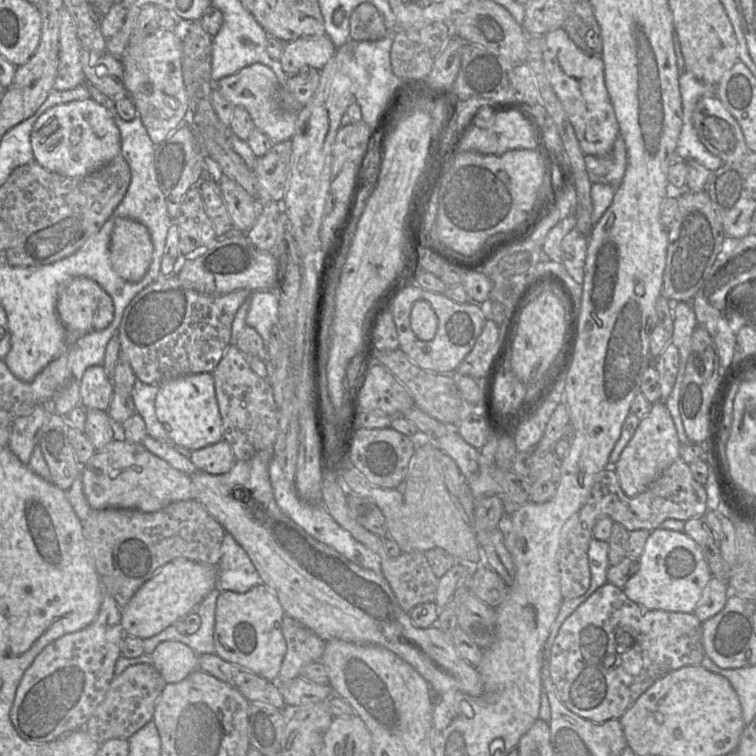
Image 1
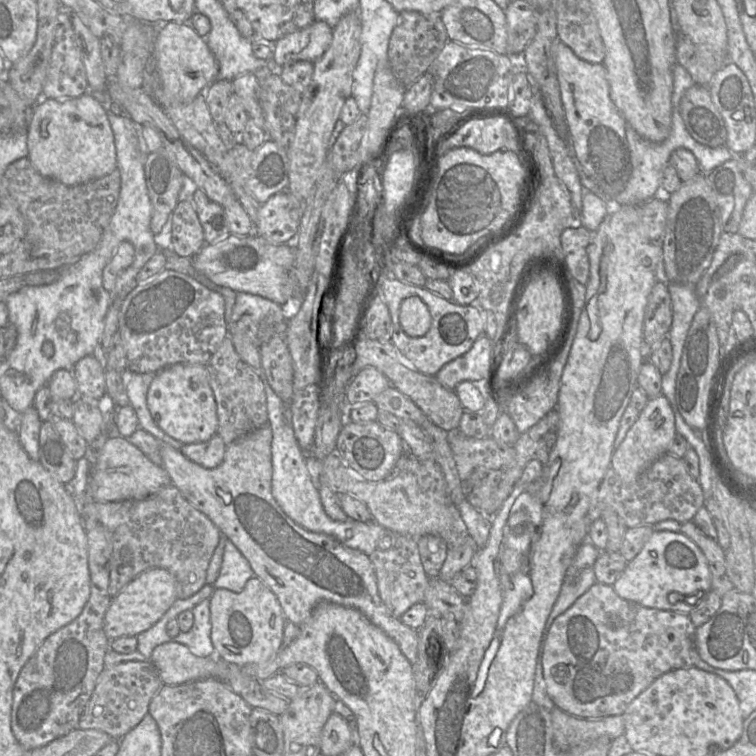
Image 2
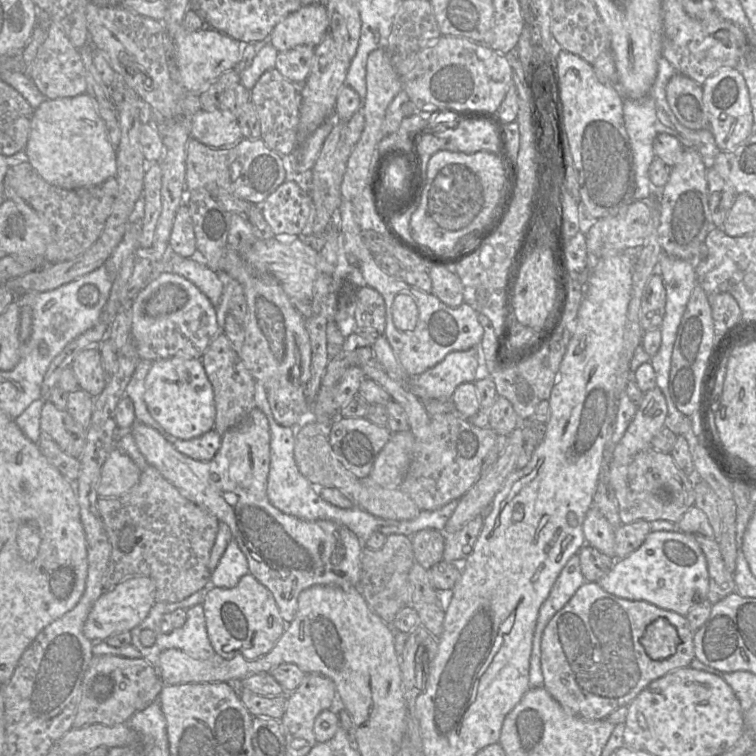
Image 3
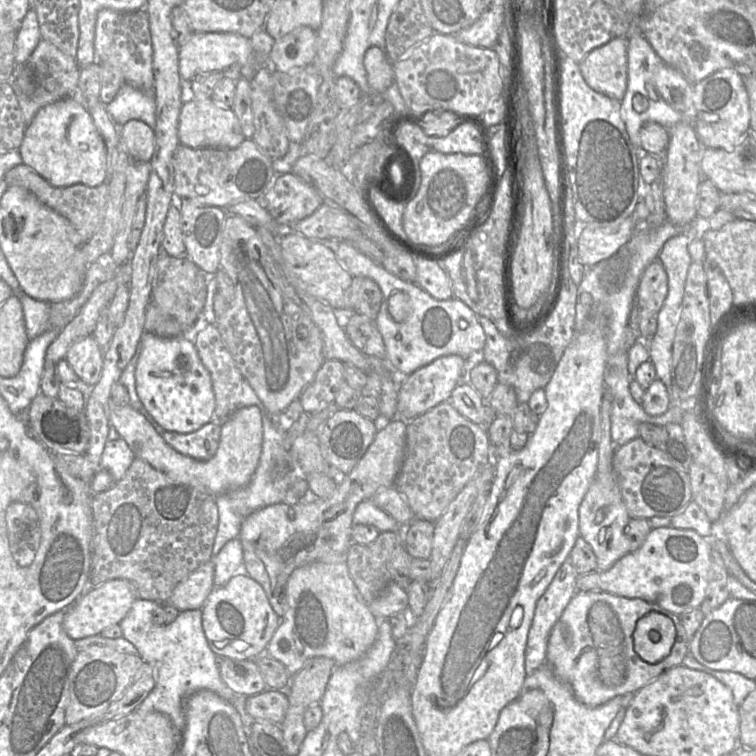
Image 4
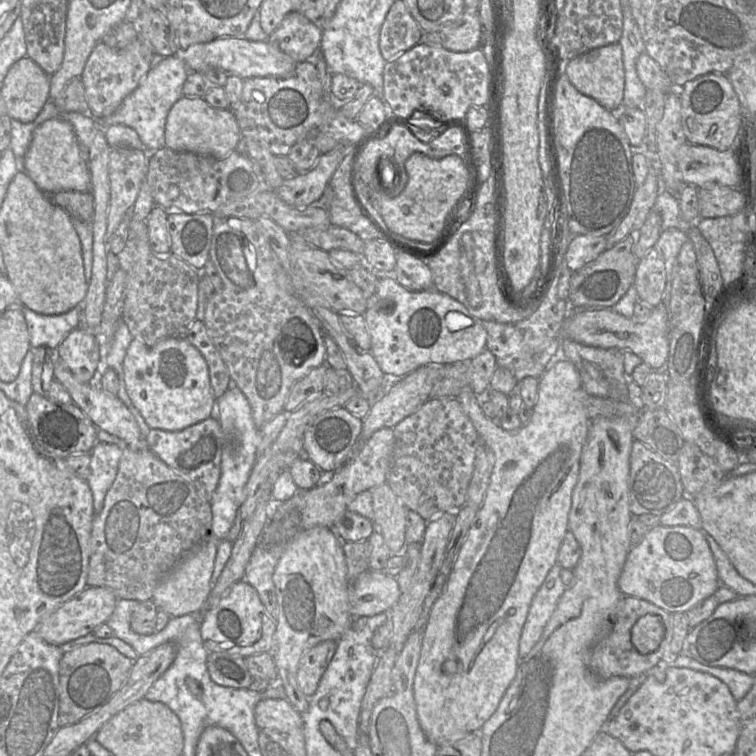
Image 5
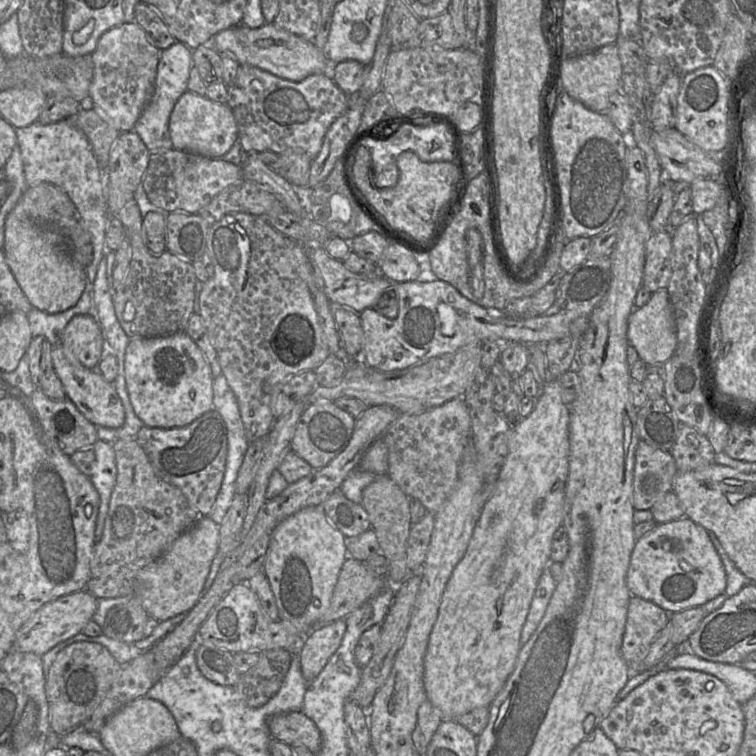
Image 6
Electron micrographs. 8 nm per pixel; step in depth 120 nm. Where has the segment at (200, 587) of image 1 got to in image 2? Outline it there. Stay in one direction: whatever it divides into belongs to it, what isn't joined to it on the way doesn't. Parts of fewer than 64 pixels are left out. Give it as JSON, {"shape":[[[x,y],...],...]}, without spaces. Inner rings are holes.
{"shape":[[[151,568],[135,577],[113,597],[104,619],[104,630],[110,640],[137,636],[156,624],[177,600],[176,581],[163,568]]]}

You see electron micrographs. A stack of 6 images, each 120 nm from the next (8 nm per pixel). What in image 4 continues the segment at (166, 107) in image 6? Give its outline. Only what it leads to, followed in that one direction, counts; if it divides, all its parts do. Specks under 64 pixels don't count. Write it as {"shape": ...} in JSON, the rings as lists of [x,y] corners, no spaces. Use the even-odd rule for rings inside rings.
{"shape":[[[124,84],[106,110],[114,123],[124,125],[130,120],[140,120],[155,130],[156,100],[153,93]]]}

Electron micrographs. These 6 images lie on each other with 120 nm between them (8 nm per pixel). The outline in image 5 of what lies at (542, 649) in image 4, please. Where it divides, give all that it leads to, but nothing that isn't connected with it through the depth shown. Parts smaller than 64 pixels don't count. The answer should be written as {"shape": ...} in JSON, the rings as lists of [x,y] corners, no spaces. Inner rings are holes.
{"shape":[[[556,563],[548,572],[535,594],[519,642],[519,657],[525,657],[541,638],[545,626],[566,590],[560,573],[563,567]]]}

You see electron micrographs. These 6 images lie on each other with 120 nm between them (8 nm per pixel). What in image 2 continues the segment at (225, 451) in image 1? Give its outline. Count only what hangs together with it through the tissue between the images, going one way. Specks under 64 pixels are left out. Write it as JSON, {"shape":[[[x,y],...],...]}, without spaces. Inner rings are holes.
{"shape":[[[215,434],[205,442],[184,444],[179,451],[191,461],[207,469],[218,467],[224,458],[226,444]]]}

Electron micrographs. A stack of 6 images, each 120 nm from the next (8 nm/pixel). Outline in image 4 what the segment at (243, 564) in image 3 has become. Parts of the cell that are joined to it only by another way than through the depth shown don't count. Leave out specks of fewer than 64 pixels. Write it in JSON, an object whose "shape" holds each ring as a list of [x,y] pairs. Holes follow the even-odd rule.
{"shape":[[[238,538],[228,541],[214,557],[214,585],[224,586],[235,575],[247,574],[242,544]]]}

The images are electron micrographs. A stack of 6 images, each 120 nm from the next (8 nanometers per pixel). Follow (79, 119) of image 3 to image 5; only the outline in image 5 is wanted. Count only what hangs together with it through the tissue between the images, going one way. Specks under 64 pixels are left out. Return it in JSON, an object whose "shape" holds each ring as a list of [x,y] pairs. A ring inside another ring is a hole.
{"shape":[[[62,118],[47,119],[34,129],[23,162],[24,170],[45,193],[91,191],[87,152],[81,148],[72,125]]]}

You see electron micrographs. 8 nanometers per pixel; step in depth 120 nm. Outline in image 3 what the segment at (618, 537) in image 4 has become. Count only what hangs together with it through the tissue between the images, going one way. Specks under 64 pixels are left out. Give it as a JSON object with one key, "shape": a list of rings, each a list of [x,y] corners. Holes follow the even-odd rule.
{"shape":[[[594,505],[586,513],[583,533],[586,544],[607,556],[614,557],[615,528]]]}

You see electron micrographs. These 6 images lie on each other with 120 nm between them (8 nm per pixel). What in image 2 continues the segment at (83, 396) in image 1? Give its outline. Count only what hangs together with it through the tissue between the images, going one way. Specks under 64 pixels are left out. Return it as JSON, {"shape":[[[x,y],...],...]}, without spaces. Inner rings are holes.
{"shape":[[[93,355],[81,358],[73,367],[78,395],[100,400],[106,395],[105,364]]]}

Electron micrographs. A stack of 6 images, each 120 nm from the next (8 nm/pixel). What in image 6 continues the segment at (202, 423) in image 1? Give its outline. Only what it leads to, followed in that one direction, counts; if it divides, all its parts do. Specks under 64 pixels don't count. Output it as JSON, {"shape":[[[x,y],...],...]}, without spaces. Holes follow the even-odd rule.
{"shape":[[[187,333],[130,339],[124,368],[131,404],[144,426],[183,427],[214,409],[210,365]]]}

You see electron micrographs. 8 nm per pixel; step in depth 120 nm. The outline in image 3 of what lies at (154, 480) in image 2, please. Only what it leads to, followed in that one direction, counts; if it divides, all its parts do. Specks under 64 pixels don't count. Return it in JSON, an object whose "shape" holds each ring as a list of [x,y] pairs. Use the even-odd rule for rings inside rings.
{"shape":[[[114,446],[103,464],[97,493],[105,498],[121,496],[138,483],[140,475],[134,461]]]}

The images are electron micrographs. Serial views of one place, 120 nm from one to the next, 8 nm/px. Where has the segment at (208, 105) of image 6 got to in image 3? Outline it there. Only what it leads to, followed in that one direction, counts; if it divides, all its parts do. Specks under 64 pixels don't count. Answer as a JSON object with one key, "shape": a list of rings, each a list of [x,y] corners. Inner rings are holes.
{"shape":[[[223,109],[206,111],[200,110],[191,120],[190,137],[212,148],[231,147],[244,137],[237,118]]]}

